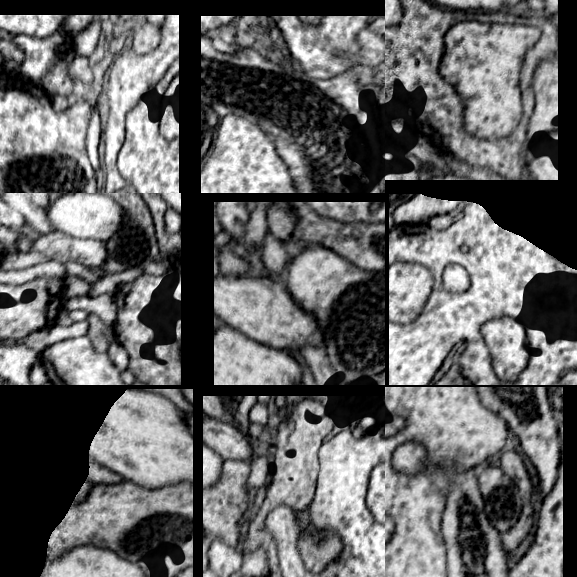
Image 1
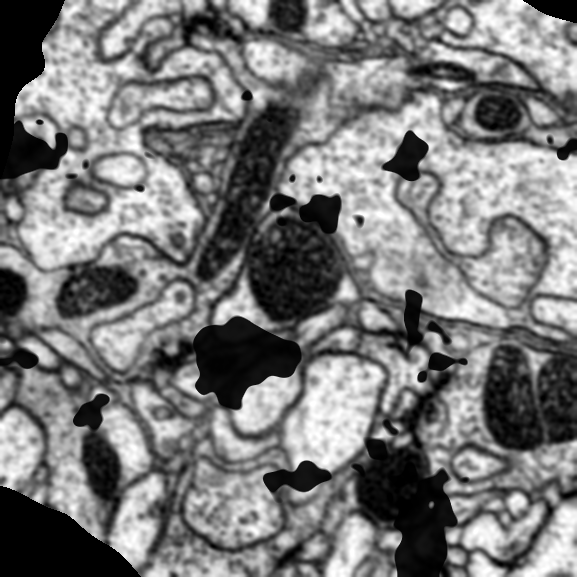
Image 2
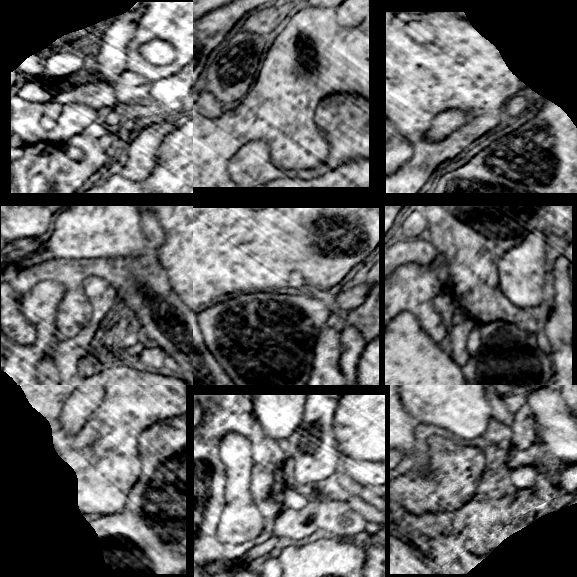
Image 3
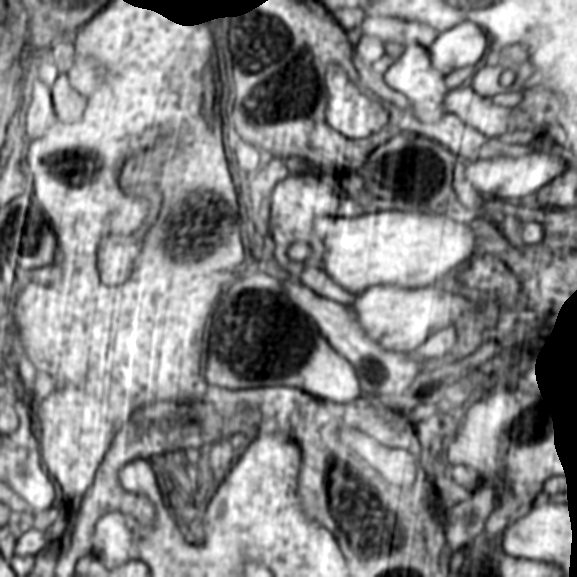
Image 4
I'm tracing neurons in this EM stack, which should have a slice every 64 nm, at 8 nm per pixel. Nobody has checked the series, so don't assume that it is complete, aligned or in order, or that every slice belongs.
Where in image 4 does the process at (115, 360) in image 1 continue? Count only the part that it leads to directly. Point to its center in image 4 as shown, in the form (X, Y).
(370, 48)

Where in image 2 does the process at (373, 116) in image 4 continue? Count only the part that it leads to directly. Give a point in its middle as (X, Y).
(470, 464)

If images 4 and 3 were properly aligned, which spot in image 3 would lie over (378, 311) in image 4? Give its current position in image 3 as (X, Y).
(368, 409)

